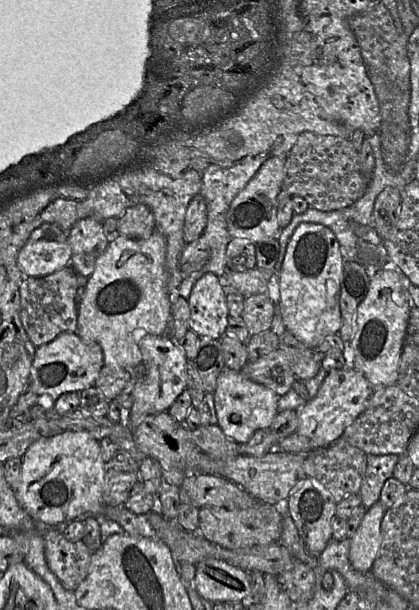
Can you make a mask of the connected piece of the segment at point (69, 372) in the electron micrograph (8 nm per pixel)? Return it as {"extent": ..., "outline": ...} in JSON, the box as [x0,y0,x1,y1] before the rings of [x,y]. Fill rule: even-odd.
{"extent":[29,332,102,404],"outline":[[[74,332],[60,334],[50,343],[36,348],[30,369],[29,386],[38,395],[48,396],[49,404],[65,393],[81,393],[93,387],[102,368],[102,348],[95,342],[85,342]]]}

